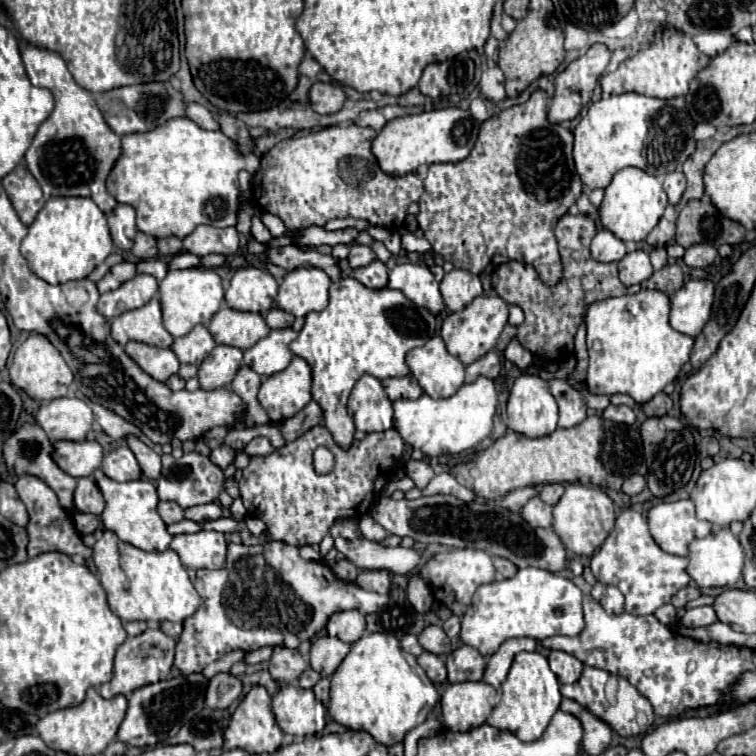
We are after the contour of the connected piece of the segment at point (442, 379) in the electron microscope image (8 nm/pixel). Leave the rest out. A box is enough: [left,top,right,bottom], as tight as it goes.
[407,335,465,399]

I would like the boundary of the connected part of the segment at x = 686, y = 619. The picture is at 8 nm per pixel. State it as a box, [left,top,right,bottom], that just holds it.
[681,607,717,627]

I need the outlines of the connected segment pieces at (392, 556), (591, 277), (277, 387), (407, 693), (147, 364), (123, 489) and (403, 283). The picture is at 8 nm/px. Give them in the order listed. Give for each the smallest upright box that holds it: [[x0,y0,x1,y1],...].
[[329,519,419,575],[491,213,627,361],[259,357,311,421],[329,633,439,747],[125,341,179,381],[95,475,173,551],[389,265,445,315]]

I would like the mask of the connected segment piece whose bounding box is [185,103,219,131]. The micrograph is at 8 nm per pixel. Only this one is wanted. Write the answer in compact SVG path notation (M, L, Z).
M189 103L185 115L187 115L191 121L195 121L199 127L203 127L203 129L219 131L219 123L217 123L217 121L213 119L213 115L211 115L203 105L199 105L199 103Z

